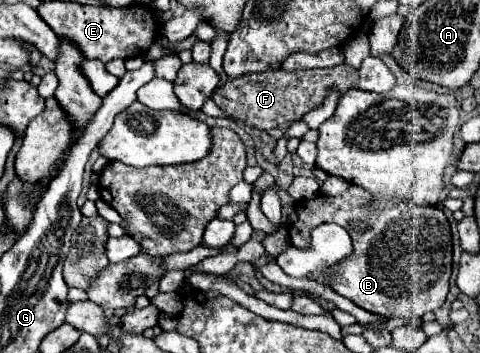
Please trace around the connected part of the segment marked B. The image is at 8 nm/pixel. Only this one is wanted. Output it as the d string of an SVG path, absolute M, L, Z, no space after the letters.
M351 184L341 196L331 198L319 194L313 200L297 202L295 210L297 222L289 224L291 246L305 250L311 242L311 230L323 222L343 226L353 240L351 256L341 260L341 264L335 264L331 272L315 274L315 282L329 286L359 308L389 320L415 320L425 312L443 306L453 270L453 246L449 220L441 208L415 206L411 202L375 208L373 194Z

